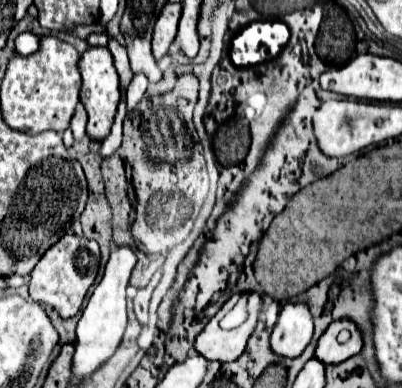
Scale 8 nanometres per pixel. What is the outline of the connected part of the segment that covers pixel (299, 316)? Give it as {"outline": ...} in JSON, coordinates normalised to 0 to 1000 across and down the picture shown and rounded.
{"outline":[[[761,776],[706,781],[672,889],[687,915],[741,920],[781,863],[781,822]]]}

